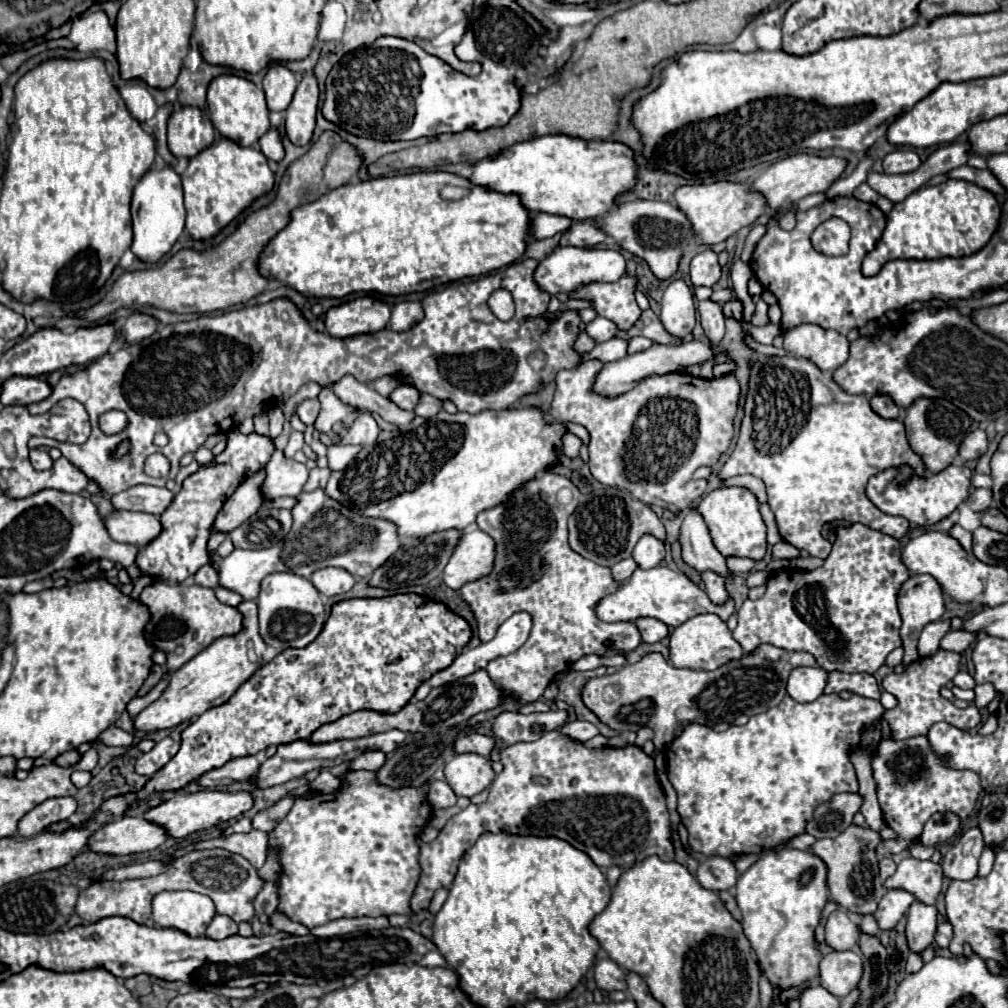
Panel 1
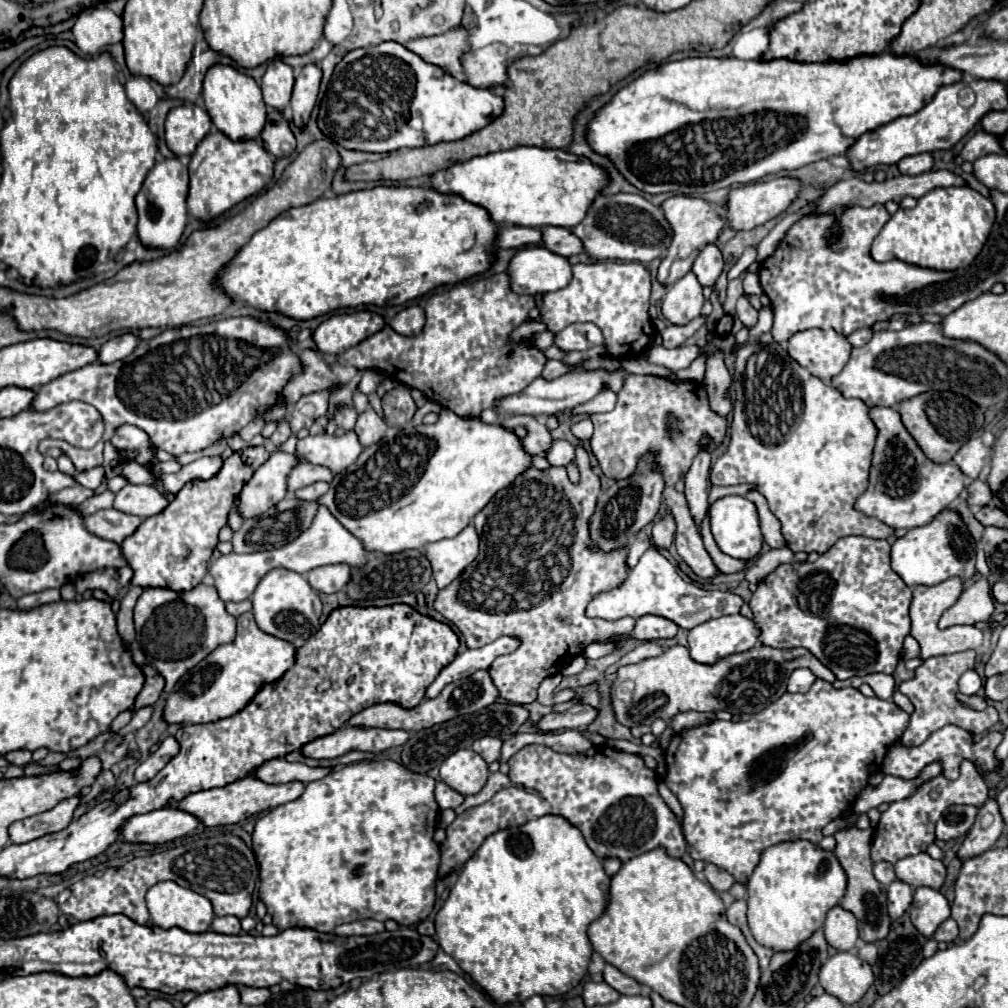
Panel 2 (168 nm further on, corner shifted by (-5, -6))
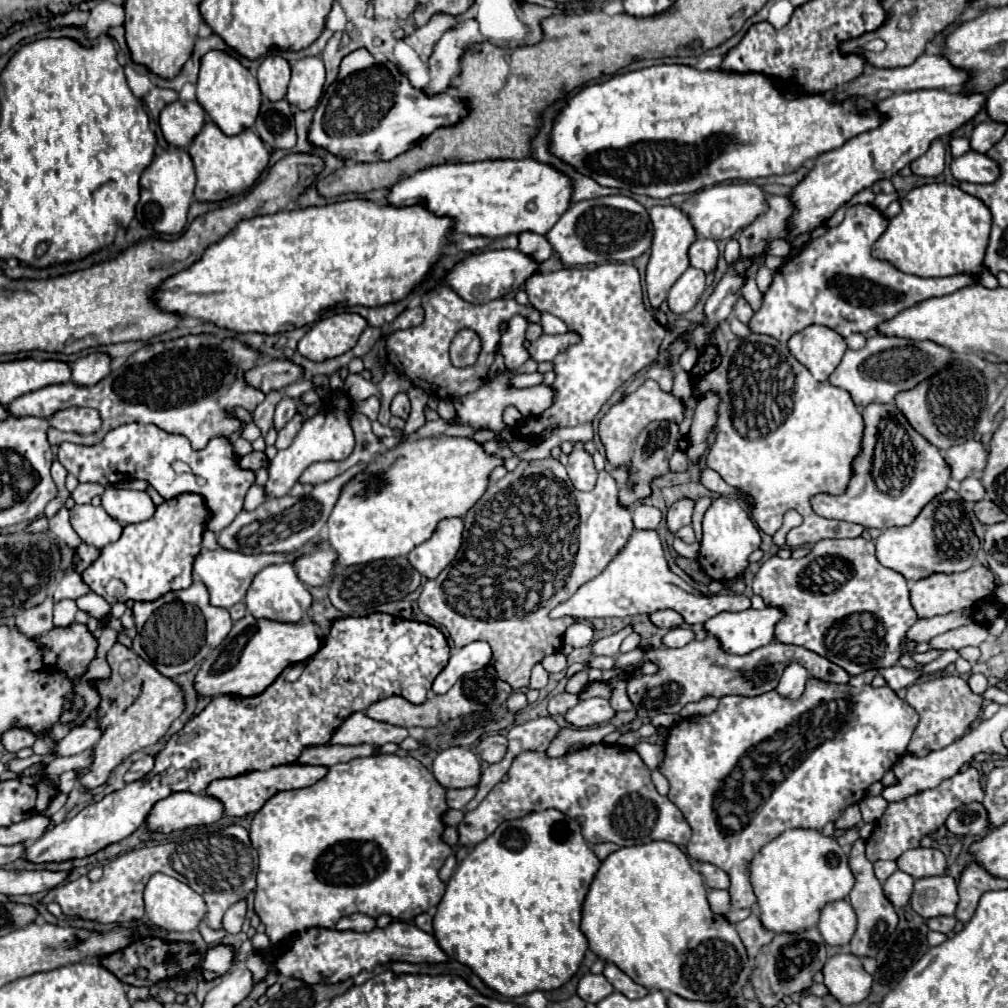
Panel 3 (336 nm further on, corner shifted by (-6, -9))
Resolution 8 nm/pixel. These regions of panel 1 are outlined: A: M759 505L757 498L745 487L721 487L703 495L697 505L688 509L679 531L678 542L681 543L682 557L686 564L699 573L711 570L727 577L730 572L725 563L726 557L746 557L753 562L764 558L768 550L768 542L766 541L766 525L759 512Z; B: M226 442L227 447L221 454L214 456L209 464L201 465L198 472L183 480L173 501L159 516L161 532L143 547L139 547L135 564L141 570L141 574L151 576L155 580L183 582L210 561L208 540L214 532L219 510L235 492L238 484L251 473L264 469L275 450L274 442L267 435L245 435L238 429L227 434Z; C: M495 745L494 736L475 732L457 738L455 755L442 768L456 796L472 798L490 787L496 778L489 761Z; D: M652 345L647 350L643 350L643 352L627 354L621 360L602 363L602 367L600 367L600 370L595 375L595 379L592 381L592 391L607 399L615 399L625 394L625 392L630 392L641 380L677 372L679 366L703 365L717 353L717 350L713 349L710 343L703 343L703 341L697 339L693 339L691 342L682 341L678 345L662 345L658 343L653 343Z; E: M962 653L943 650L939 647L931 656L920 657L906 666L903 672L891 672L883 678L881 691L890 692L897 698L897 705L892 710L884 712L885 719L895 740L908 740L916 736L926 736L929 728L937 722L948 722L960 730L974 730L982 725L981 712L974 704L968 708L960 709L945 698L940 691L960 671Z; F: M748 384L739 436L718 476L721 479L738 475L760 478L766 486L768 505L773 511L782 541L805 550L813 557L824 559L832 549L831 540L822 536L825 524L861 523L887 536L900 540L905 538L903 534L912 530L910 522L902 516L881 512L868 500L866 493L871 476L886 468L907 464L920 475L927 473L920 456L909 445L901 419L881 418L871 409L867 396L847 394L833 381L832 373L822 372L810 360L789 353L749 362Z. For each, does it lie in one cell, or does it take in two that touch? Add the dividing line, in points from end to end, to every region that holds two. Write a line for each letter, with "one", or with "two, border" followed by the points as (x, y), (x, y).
A: two, border (696, 505), (714, 545), (725, 557)
B: one
C: two, border (455, 753), (472, 751), (489, 758)
D: one
E: one
F: one

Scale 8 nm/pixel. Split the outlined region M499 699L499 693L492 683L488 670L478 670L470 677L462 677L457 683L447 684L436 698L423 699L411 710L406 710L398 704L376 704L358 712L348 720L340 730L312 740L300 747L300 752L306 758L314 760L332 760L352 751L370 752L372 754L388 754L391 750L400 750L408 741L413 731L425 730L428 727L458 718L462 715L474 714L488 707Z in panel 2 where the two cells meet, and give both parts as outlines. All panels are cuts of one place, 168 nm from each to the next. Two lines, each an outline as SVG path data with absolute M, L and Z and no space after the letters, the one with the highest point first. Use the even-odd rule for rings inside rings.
M478 670L470 677L462 677L457 683L447 684L436 698L423 699L420 704L411 710L406 710L398 704L376 704L358 712L348 720L348 726L399 729L409 732L425 730L428 727L458 718L462 715L474 714L488 707L495 700L499 699L499 693L492 683L492 678L488 670Z
M347 723L334 734L304 744L300 752L314 760L332 760L358 750L388 754L391 750L400 750L409 735L409 732L399 729L353 727Z

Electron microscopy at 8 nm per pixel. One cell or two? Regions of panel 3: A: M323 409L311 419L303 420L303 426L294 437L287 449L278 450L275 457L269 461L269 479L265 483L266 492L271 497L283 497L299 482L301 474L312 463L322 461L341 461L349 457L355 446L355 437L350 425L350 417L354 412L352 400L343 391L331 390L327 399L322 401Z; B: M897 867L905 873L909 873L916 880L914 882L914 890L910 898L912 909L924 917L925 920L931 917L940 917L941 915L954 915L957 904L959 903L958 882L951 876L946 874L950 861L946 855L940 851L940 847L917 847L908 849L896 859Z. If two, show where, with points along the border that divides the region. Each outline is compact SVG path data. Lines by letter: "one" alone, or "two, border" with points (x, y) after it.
A: one
B: two, border (945, 874), (934, 874), (915, 879)

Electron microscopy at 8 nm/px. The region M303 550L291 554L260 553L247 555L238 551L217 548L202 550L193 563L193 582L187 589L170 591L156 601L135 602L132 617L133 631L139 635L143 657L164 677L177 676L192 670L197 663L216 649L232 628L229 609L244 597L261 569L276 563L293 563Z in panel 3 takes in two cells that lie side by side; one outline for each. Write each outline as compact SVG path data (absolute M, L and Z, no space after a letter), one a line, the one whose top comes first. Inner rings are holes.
M217 548L214 550L202 550L195 557L193 563L192 576L203 581L209 592L209 604L223 609L231 609L233 605L244 602L244 597L261 569L276 563L293 563L300 557L303 550L291 554L260 553L247 555L238 551L228 551L227 549Z
M193 577L193 582L187 589L170 591L156 601L135 602L133 605L132 617L134 619L133 631L139 635L141 647L143 647L143 657L157 672L162 673L164 677L176 680L177 676L192 670L197 663L204 662L206 657L216 649L232 628L232 619L228 609L215 607L209 604L209 592L201 579Z

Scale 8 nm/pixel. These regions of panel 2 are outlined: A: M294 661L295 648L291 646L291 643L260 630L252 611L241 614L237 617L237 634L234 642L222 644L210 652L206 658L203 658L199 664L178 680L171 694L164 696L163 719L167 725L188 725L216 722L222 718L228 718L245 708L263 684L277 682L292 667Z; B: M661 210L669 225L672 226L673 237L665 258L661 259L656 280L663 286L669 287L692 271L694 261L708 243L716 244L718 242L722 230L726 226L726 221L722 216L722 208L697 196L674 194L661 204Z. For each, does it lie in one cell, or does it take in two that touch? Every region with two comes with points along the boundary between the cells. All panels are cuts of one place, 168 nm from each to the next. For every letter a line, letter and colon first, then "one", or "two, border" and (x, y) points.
A: one
B: one

